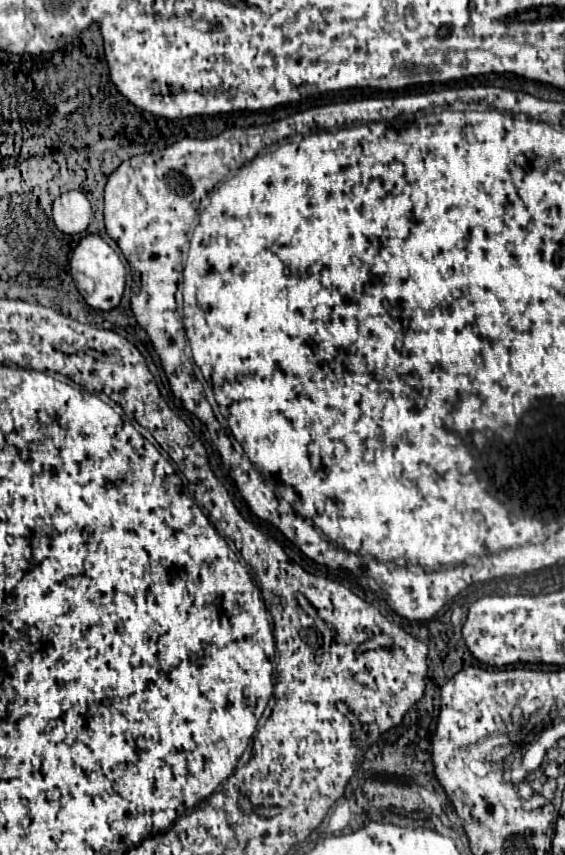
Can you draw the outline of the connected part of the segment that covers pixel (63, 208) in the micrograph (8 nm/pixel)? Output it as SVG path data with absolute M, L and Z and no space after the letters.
M70 190L54 200L54 224L64 234L84 232L92 220L92 208L84 192Z

